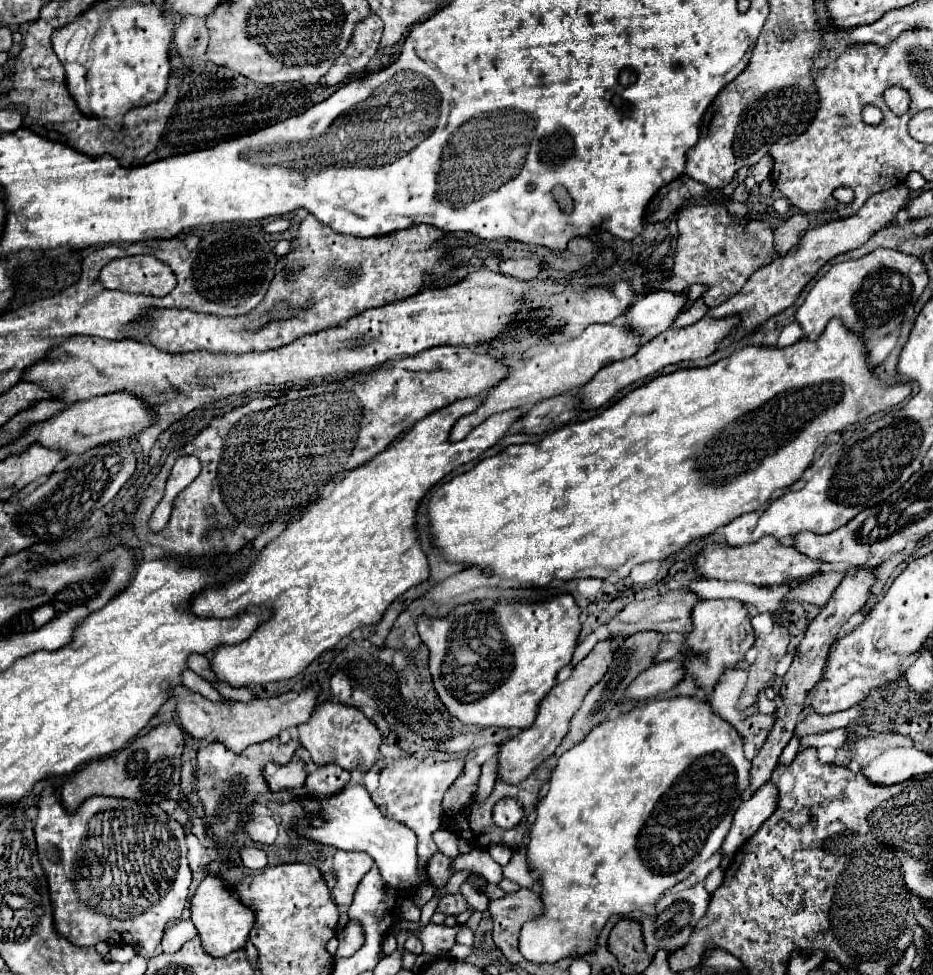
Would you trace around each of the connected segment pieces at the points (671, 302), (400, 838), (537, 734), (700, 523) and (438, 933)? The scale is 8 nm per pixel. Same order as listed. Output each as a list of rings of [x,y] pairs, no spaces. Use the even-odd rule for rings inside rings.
[[[648,292],[640,294],[638,300],[624,312],[624,326],[636,330],[644,340],[652,340],[660,332],[668,330],[678,312],[686,302],[686,294],[672,294],[672,292]]]
[[[348,784],[338,796],[330,800],[314,800],[310,798],[306,802],[306,810],[310,816],[316,814],[316,810],[322,810],[322,818],[326,818],[326,824],[320,828],[302,826],[300,820],[294,822],[294,828],[306,836],[308,840],[316,840],[328,846],[334,846],[338,850],[362,850],[372,856],[376,862],[376,868],[382,876],[382,880],[392,888],[404,888],[404,890],[416,890],[418,886],[428,884],[426,872],[418,868],[418,856],[416,856],[416,836],[410,828],[406,828],[400,822],[394,822],[386,818],[378,806],[372,802],[370,794],[364,786],[352,786]]]
[[[602,640],[594,646],[594,650],[576,664],[574,674],[566,680],[556,684],[546,696],[544,700],[538,704],[538,714],[536,720],[530,728],[522,730],[518,736],[508,738],[506,742],[500,744],[498,748],[498,766],[496,766],[496,780],[506,782],[506,784],[520,784],[524,778],[528,778],[542,762],[546,762],[554,750],[558,748],[558,744],[562,742],[562,738],[568,734],[570,728],[570,720],[572,716],[578,712],[578,708],[582,706],[582,700],[586,696],[586,692],[604,676],[604,672],[608,670],[608,664],[612,660],[612,652],[616,644],[612,640]]]
[[[830,320],[824,330],[824,334],[822,334],[814,344],[812,344],[810,340],[800,340],[800,342],[788,346],[788,348],[746,346],[746,348],[734,352],[732,356],[718,360],[718,362],[712,364],[712,366],[706,366],[706,368],[686,368],[686,370],[676,370],[676,372],[666,374],[666,376],[658,376],[658,378],[654,378],[652,382],[648,382],[648,384],[644,384],[644,386],[640,386],[640,388],[628,392],[628,394],[626,394],[624,398],[620,398],[614,406],[606,408],[604,412],[596,414],[596,416],[590,418],[590,420],[568,424],[568,426],[564,426],[564,428],[560,428],[560,430],[556,430],[556,432],[552,432],[552,434],[548,434],[542,442],[535,444],[510,445],[506,450],[498,452],[496,456],[490,456],[490,458],[480,460],[470,472],[464,472],[464,474],[460,474],[460,476],[454,476],[450,482],[446,482],[446,484],[442,484],[442,486],[436,488],[436,492],[432,494],[432,498],[430,498],[430,502],[428,502],[428,520],[430,520],[430,522],[428,522],[428,530],[430,530],[430,536],[432,536],[434,546],[442,552],[442,556],[446,558],[446,562],[474,566],[474,568],[480,568],[480,570],[488,572],[488,576],[494,576],[494,578],[500,578],[500,580],[518,580],[518,582],[524,584],[524,586],[540,586],[540,588],[542,588],[542,586],[548,586],[552,580],[608,578],[608,576],[614,576],[614,574],[616,574],[618,578],[626,578],[634,566],[644,564],[644,562],[662,562],[662,560],[666,560],[670,554],[674,554],[674,552],[686,548],[690,542],[694,542],[694,540],[698,540],[698,538],[704,538],[704,536],[716,532],[720,526],[726,526],[726,524],[732,522],[734,518],[738,518],[738,516],[742,516],[742,514],[746,514],[746,512],[754,512],[754,510],[762,508],[762,506],[770,500],[770,496],[772,496],[776,490],[782,490],[782,488],[790,486],[792,482],[796,482],[796,480],[802,476],[802,472],[810,466],[816,448],[818,448],[820,444],[824,444],[824,440],[826,440],[826,436],[828,436],[830,432],[840,432],[840,430],[852,426],[854,422],[858,422],[858,420],[862,420],[862,418],[866,418],[866,416],[870,416],[870,414],[876,414],[876,412],[882,412],[882,410],[886,410],[886,408],[890,408],[890,406],[894,406],[894,404],[900,404],[908,394],[910,394],[910,386],[908,386],[908,384],[890,384],[890,386],[884,386],[882,382],[878,382],[874,370],[866,364],[866,352],[864,352],[864,348],[862,348],[860,336],[852,334],[852,332],[845,328],[843,324],[838,324],[838,320]]]
[[[428,922],[418,930],[418,938],[424,944],[424,954],[426,956],[438,956],[440,952],[448,952],[456,944],[456,932],[458,926],[448,928],[444,924],[434,924]]]

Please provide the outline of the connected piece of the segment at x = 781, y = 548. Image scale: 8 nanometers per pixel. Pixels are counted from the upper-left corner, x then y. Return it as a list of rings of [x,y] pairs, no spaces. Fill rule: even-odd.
[[[764,536],[754,544],[744,546],[722,546],[722,544],[706,544],[704,550],[696,558],[698,572],[704,578],[714,580],[728,580],[728,582],[746,582],[754,586],[778,586],[790,582],[802,582],[820,572],[822,560],[810,560],[802,556],[794,546],[784,546],[782,542],[774,540],[774,536]]]

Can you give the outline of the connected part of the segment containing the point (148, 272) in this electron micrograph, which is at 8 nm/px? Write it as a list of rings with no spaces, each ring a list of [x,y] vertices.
[[[126,256],[106,264],[98,274],[98,282],[122,292],[166,296],[176,286],[176,276],[154,256]]]

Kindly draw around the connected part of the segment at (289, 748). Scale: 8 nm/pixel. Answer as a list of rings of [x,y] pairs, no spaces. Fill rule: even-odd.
[[[294,736],[294,740],[290,740],[288,744],[280,744],[278,738],[254,744],[250,748],[246,748],[242,754],[234,754],[230,752],[224,744],[220,742],[210,742],[204,748],[198,750],[196,756],[196,792],[198,798],[204,806],[204,822],[208,828],[208,836],[222,846],[222,850],[228,848],[228,844],[232,844],[236,840],[236,832],[242,824],[250,822],[250,814],[248,808],[254,804],[254,796],[266,796],[268,800],[274,802],[290,802],[294,798],[294,794],[290,790],[282,790],[282,792],[272,792],[270,786],[264,780],[262,768],[268,762],[280,762],[280,764],[288,764],[288,760],[294,756],[294,750],[298,746],[298,736]]]

